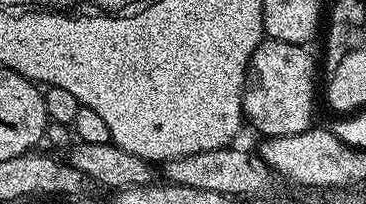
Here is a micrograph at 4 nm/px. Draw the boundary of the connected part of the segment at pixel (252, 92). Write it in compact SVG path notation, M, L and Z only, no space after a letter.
M263 38L254 50L246 72L246 87L242 90L242 114L245 122L259 131L259 136L291 135L307 131L314 119L314 59L301 43L285 43L279 39Z

